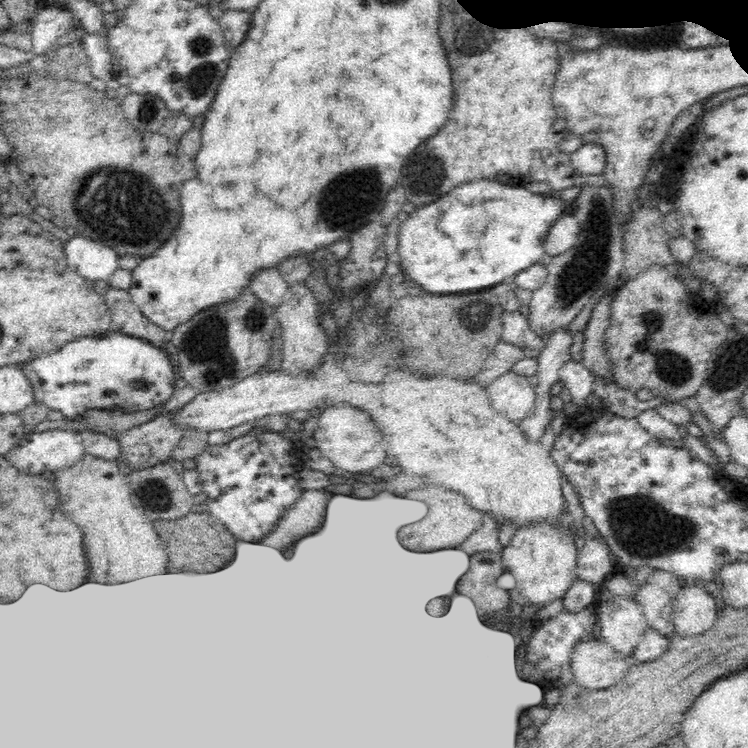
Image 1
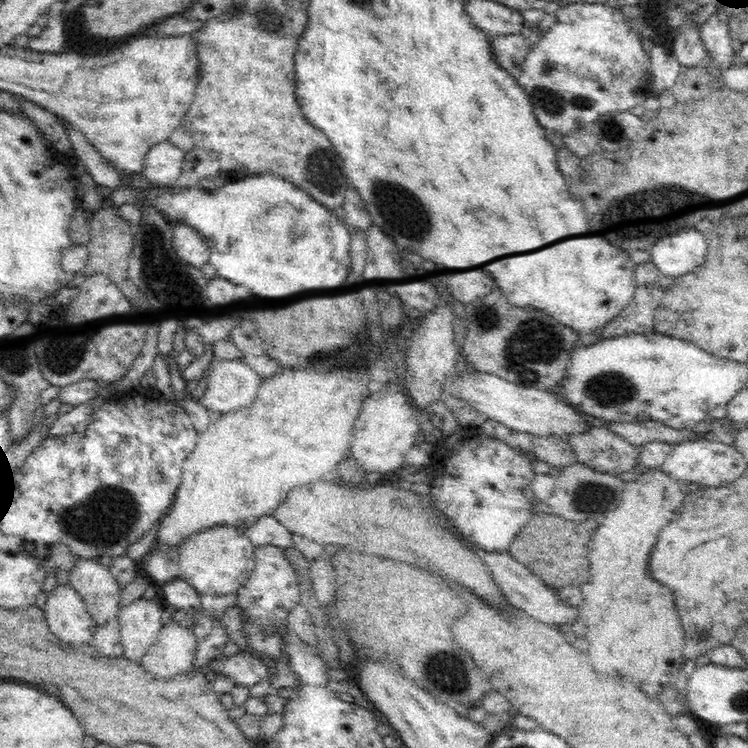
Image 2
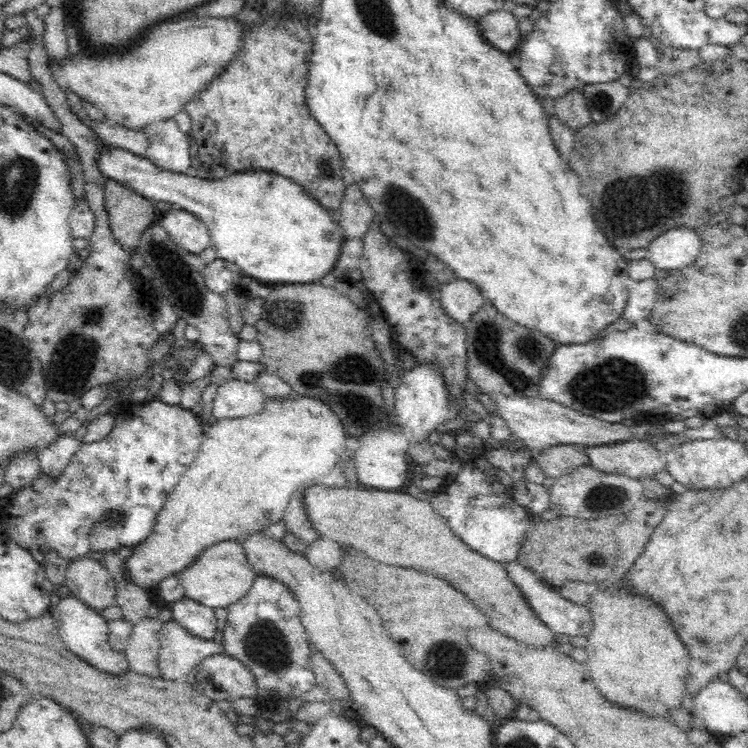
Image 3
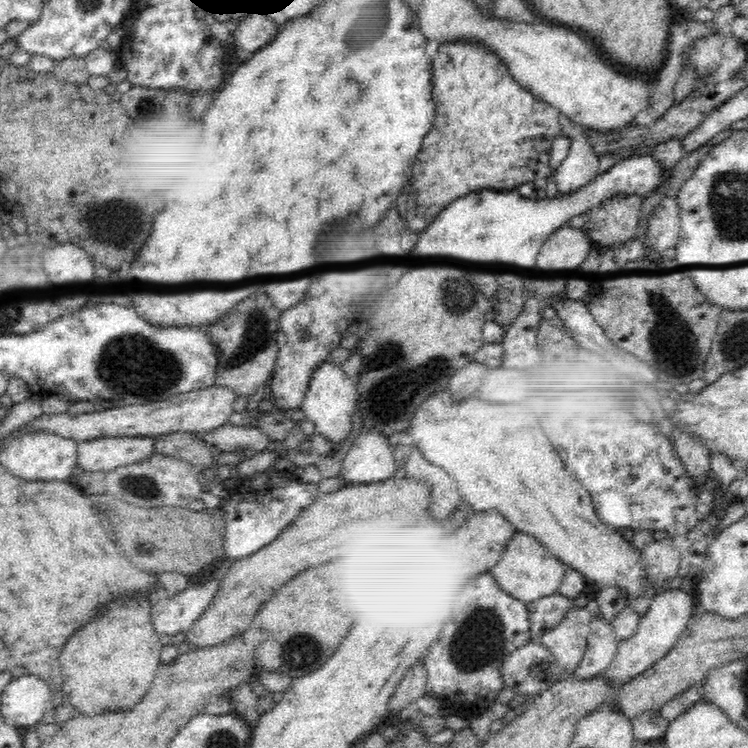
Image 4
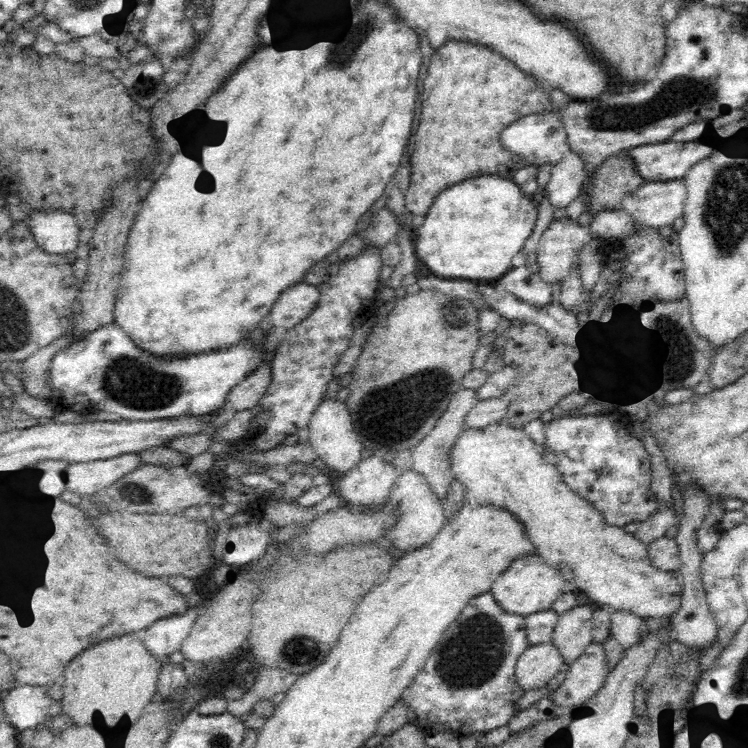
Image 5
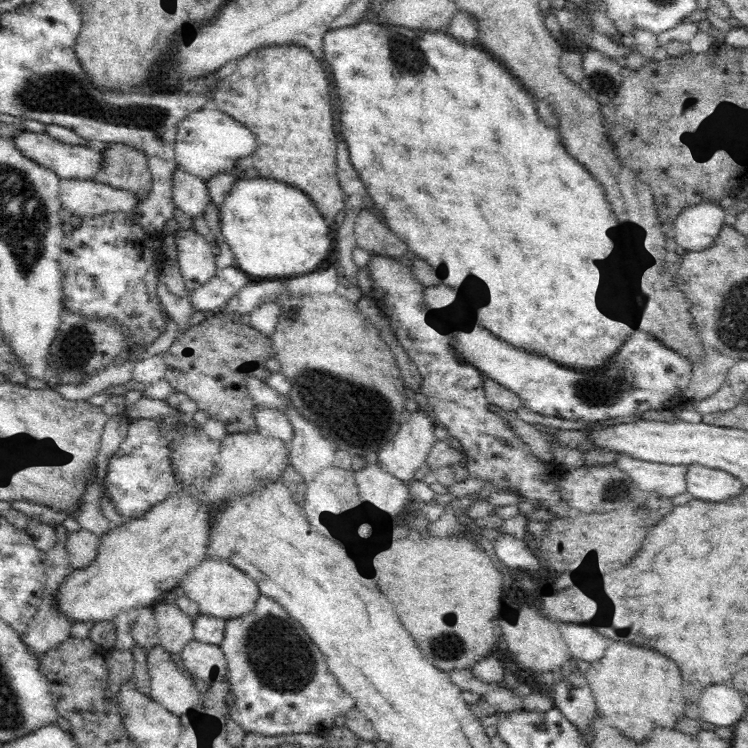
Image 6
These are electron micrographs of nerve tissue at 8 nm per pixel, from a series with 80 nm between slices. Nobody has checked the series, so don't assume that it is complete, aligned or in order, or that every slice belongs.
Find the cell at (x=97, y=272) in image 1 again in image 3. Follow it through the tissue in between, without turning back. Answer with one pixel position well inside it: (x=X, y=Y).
(x=674, y=251)

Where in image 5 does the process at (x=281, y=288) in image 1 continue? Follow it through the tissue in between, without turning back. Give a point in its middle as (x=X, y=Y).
(x=296, y=304)

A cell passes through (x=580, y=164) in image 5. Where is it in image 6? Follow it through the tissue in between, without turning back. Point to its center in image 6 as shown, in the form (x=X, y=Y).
(x=190, y=195)

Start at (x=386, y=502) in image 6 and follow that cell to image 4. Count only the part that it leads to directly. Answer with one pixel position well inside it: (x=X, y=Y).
(x=371, y=460)

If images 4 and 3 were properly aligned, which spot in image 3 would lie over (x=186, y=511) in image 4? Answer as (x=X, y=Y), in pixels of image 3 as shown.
(x=561, y=520)

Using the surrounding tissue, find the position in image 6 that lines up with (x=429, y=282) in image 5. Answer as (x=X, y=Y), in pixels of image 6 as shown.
(x=318, y=282)

